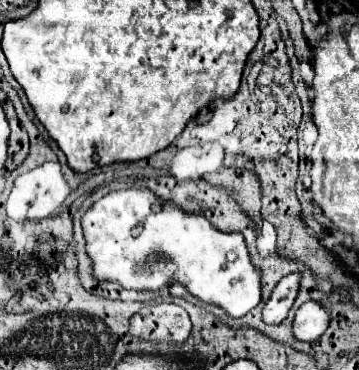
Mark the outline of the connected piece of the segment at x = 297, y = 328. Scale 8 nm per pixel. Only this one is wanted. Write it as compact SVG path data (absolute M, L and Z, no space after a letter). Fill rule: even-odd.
M316 300L304 302L294 318L294 334L302 342L318 340L330 324L330 312Z

